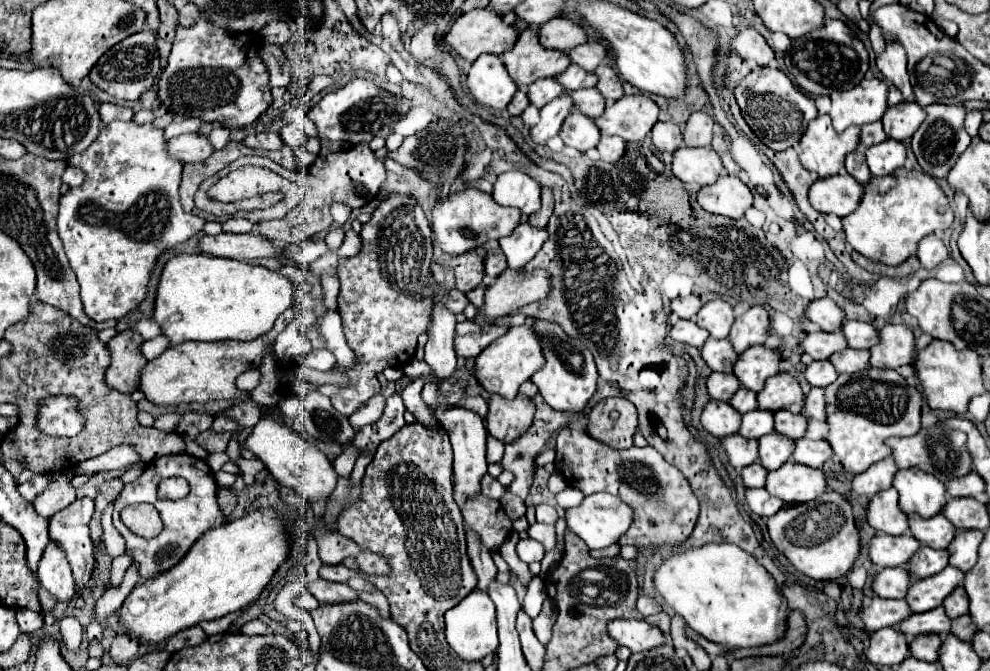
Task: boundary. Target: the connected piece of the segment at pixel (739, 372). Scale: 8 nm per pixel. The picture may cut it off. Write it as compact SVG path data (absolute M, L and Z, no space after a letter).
M755 345L743 351L733 367L733 375L739 379L741 387L749 391L759 391L765 385L765 379L779 373L781 353L771 351L763 345Z

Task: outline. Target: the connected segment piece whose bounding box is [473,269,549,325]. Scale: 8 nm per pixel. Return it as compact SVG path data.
M505 269L485 289L485 301L479 307L481 313L477 313L473 321L477 325L491 325L495 323L495 319L503 315L511 315L523 305L543 299L547 295L547 289L549 289L549 281L547 275L541 271L525 273L525 271Z

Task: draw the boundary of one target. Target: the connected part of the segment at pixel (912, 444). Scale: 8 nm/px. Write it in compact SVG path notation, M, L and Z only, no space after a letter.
M939 425L929 427L929 429L921 429L919 433L911 435L911 437L891 437L885 443L891 447L891 455L893 461L899 469L907 469L907 467L919 467L935 477L939 477L939 481L947 483L949 479L961 477L965 473L971 471L971 455L965 449L965 439L963 433L947 433L947 429L941 429Z

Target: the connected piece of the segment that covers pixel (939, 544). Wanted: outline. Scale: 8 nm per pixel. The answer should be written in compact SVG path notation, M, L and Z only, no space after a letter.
M913 513L909 515L909 529L919 543L929 545L933 549L947 549L947 545L955 537L953 523L947 521L947 517L941 513L929 519L923 519Z

